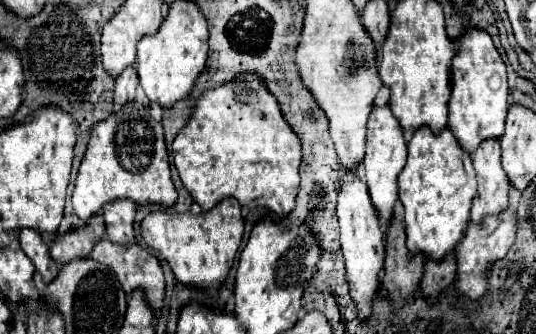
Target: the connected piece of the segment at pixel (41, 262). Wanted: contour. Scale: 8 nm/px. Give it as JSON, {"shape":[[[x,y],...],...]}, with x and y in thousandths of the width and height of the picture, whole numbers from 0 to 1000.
{"shape":[[[39,686],[35,692],[35,728],[39,728],[39,746],[47,751],[47,763],[62,781],[69,817],[76,817],[80,841],[84,847],[99,841],[99,829],[106,823],[110,793],[91,763],[91,740],[76,716],[76,704],[62,698],[62,686]]]}

